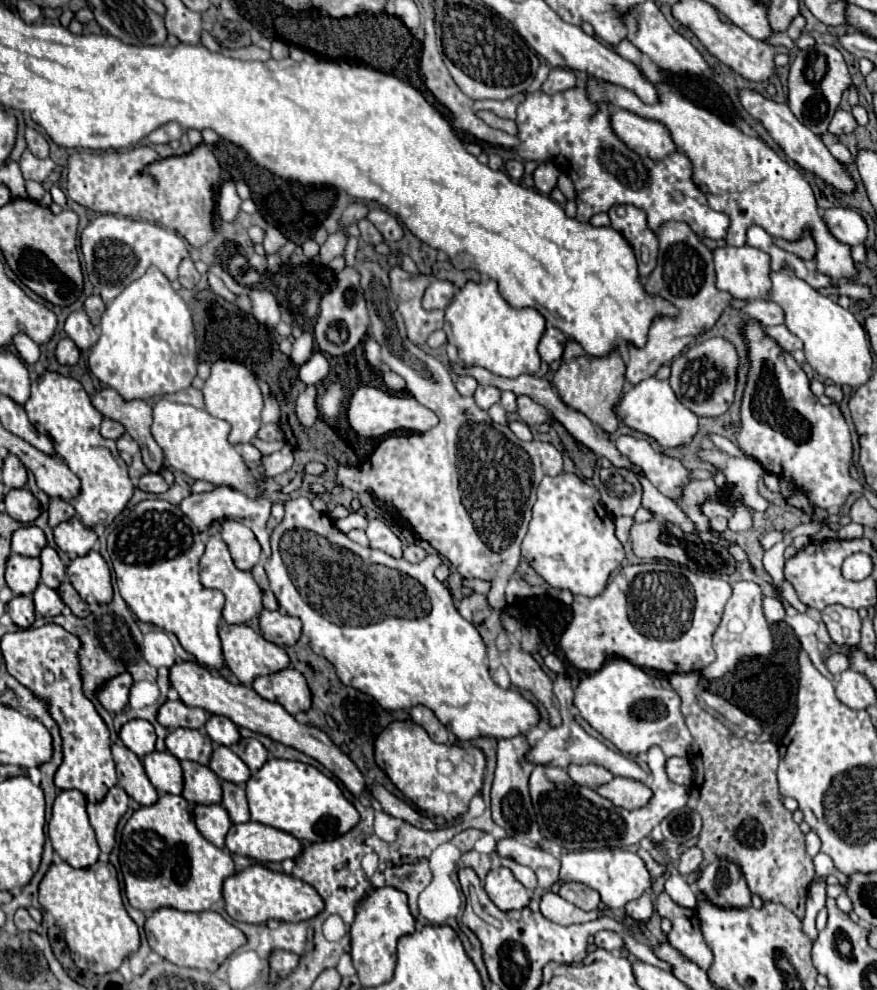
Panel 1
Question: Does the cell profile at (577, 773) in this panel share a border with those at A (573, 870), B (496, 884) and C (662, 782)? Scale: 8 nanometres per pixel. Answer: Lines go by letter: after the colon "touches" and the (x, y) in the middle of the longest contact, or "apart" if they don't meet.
A: apart
B: apart
C: touches (578, 783)

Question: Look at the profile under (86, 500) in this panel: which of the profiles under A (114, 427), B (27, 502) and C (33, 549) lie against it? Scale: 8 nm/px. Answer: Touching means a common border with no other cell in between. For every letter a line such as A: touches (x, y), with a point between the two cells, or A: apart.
A: touches (102, 435)
B: apart
C: apart

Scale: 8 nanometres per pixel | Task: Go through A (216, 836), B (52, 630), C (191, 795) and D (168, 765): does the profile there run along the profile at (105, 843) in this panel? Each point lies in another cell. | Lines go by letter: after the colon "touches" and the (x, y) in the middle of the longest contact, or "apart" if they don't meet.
A: apart
B: touches (104, 796)
C: apart
D: apart

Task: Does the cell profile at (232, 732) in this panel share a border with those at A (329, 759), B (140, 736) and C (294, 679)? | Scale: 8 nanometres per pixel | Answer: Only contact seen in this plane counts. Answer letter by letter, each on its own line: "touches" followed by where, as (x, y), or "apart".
A: touches (228, 719)
B: apart
C: apart

